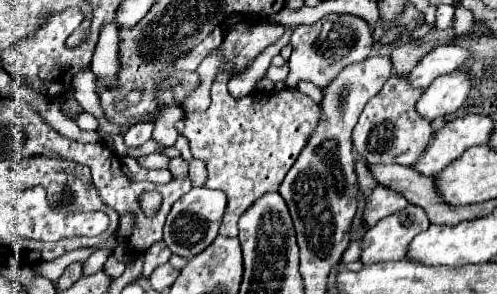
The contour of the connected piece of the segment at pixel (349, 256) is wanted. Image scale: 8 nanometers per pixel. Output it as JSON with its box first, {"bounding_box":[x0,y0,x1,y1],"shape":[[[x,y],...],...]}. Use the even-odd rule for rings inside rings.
{"bounding_box":[341,239,362,264],"shape":[[[357,239],[351,242],[347,248],[347,250],[342,255],[341,261],[342,264],[348,264],[351,262],[358,261],[360,259],[360,254],[362,252],[362,239]]]}

